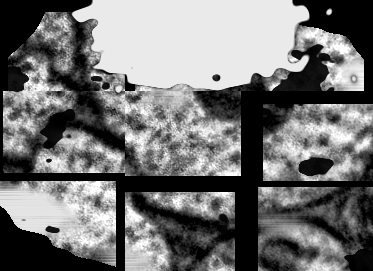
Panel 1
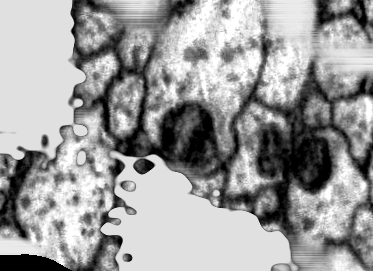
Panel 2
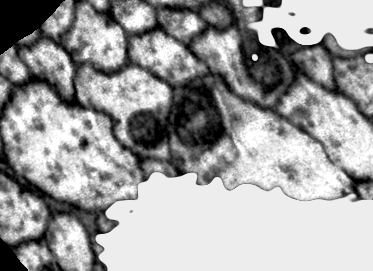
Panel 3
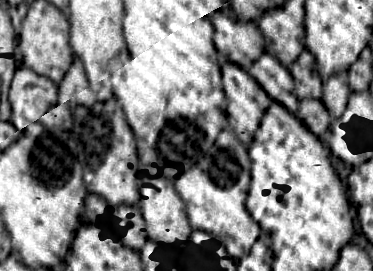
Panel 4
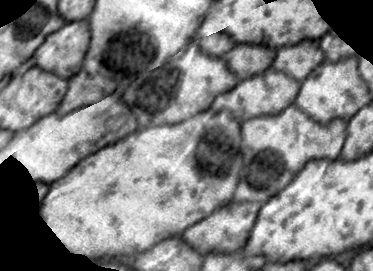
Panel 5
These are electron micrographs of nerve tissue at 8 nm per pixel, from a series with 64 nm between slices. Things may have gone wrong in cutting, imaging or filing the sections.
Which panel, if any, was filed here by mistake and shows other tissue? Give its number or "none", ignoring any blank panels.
1

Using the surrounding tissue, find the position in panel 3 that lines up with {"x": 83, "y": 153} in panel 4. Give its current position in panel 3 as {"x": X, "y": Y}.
{"x": 264, "y": 51}

